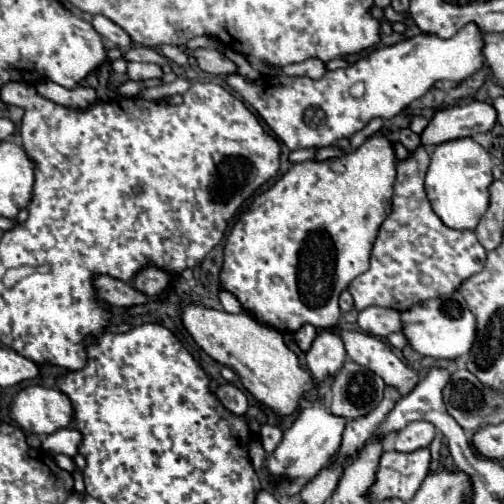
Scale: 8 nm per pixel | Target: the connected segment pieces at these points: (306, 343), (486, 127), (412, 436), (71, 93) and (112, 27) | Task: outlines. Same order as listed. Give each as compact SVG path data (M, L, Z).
M304 325L304 327L300 327L296 333L294 333L294 341L298 343L298 347L302 349L302 351L308 351L310 349L310 345L312 345L312 341L314 341L314 337L316 337L316 327L314 325Z
M470 101L470 103L462 103L454 107L444 107L432 115L426 129L420 133L420 141L428 147L428 145L440 145L444 141L460 139L460 137L476 137L478 133L490 131L494 123L496 123L496 111L492 109L492 105L482 101Z
M412 421L397 433L395 450L410 453L410 451L422 449L422 447L428 447L434 439L434 433L436 433L436 429L432 423Z
M44 81L38 87L38 93L58 105L72 107L72 109L86 109L96 101L96 91L92 87L74 87L66 89L62 85L56 85L52 81Z
M92 15L90 23L94 25L94 29L110 43L114 43L116 47L128 47L132 43L132 39L128 37L128 33L124 29L120 29L116 23L112 23L110 19L106 19L104 15Z

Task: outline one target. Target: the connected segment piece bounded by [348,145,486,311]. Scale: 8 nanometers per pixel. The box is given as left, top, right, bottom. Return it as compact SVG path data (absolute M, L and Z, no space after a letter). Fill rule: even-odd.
M422 145L396 165L398 175L394 183L392 211L382 221L372 245L370 269L348 285L356 311L372 305L404 311L418 305L418 301L454 293L468 277L484 269L486 249L478 243L474 231L448 229L424 197L424 175L428 165L430 155ZM422 277L428 277L428 285L422 283Z

